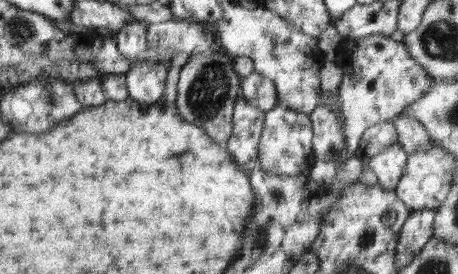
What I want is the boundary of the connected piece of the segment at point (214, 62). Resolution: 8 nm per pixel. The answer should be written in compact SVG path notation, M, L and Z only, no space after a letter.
M219 47L191 55L179 72L175 100L180 116L202 127L220 146L226 146L232 134L233 110L241 97L241 77L234 70L234 58Z

